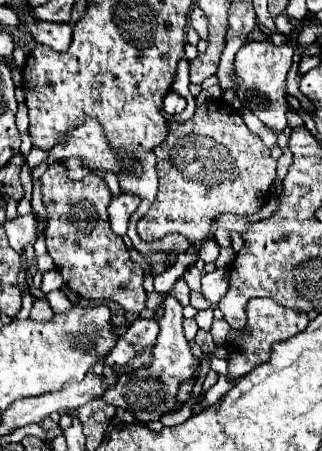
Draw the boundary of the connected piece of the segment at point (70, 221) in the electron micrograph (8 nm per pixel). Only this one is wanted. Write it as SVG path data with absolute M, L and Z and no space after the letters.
M58 162L48 164L48 170L40 178L40 188L42 188L42 200L48 208L48 228L46 228L46 246L48 254L52 256L58 272L64 276L64 284L70 286L76 294L80 294L86 300L114 300L118 302L124 310L130 312L142 312L146 310L146 290L144 290L144 270L140 264L130 262L130 254L126 244L122 242L120 236L114 236L110 230L110 220L108 220L108 204L112 200L112 194L106 186L106 182L96 176L88 174L80 182L70 182L64 180L64 166Z

